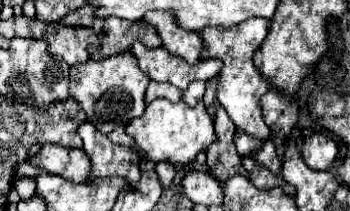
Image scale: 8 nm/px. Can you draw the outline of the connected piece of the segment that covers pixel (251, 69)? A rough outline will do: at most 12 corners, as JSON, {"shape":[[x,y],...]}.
{"shape":[[268,19],[206,27],[202,59],[224,61],[216,99],[234,125],[270,139],[260,97],[270,81],[252,57]]}

